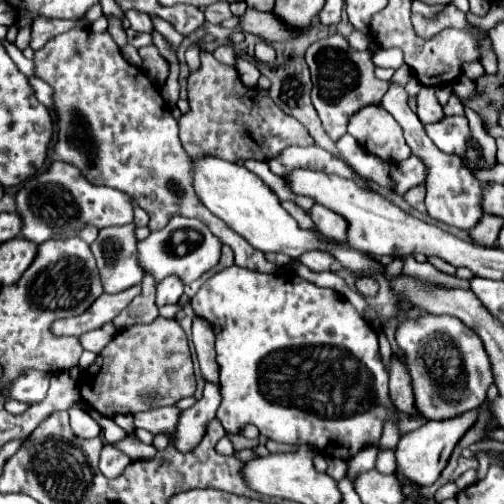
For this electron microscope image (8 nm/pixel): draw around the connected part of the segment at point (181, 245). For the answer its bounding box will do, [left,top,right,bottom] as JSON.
[138,216,220,284]

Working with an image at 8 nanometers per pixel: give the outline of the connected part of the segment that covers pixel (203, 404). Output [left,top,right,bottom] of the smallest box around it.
[174,382,222,452]

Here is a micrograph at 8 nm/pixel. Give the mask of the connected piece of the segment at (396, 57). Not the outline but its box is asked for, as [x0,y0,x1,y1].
[372,48,400,68]

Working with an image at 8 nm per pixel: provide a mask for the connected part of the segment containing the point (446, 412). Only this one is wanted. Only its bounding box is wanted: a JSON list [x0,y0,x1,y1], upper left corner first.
[396,314,492,420]

